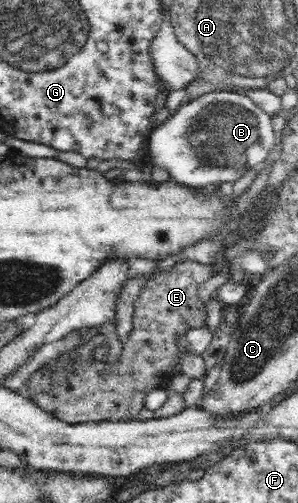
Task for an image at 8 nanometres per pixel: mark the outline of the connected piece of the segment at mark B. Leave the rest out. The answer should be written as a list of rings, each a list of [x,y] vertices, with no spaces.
[[[205,92],[191,99],[176,98],[177,110],[172,109],[165,122],[151,129],[149,162],[152,168],[166,172],[172,181],[193,191],[217,190],[232,186],[251,168],[262,165],[270,154],[276,139],[272,116],[245,95],[233,92]]]

